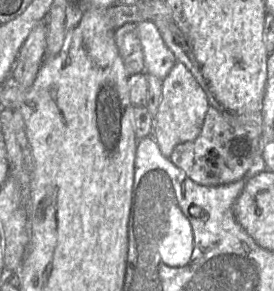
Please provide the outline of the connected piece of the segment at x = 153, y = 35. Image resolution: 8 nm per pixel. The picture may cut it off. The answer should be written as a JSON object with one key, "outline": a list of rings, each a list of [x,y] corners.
{"outline":[[[152,21],[137,23],[136,31],[143,50],[145,65],[144,73],[163,80],[177,63],[174,53],[167,47],[159,30]]]}

